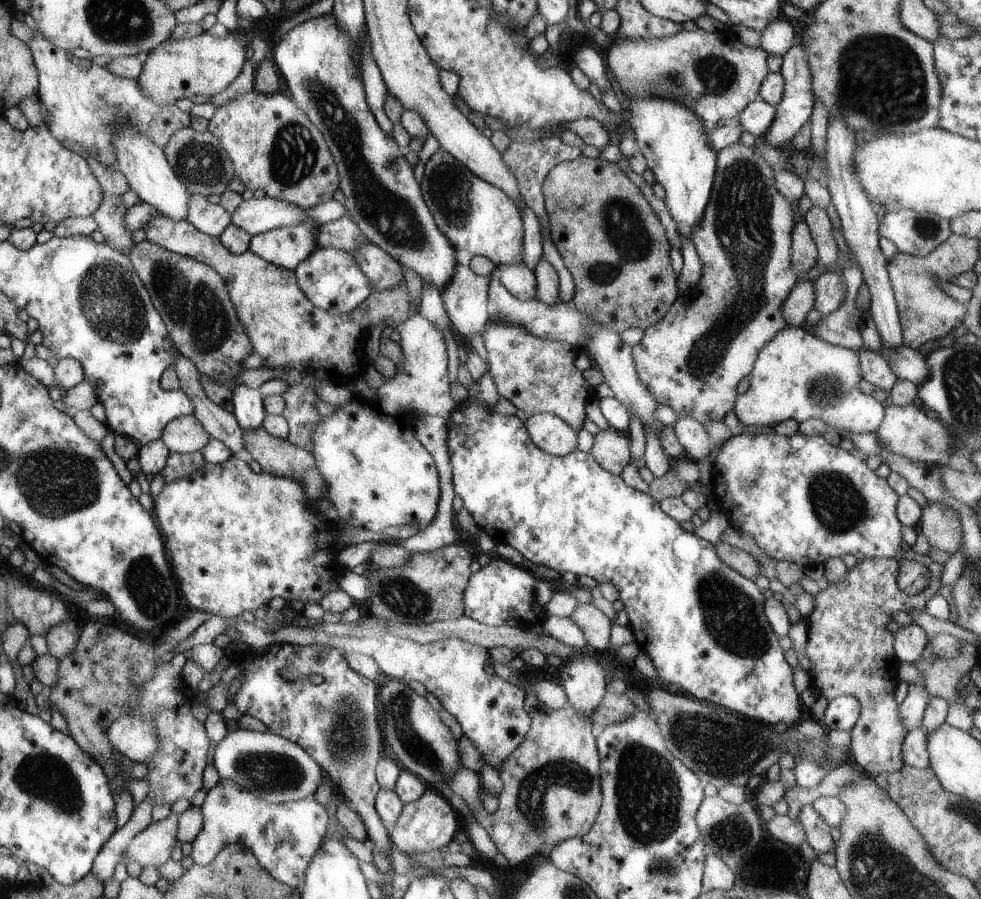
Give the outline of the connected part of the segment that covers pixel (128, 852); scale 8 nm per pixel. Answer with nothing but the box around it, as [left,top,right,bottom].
[122,812,178,867]

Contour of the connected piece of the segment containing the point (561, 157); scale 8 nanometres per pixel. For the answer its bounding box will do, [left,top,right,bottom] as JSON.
[501,135,582,228]

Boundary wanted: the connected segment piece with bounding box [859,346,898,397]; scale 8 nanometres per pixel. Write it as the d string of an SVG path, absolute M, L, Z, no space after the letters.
M862 346L859 354L859 366L863 379L874 384L880 390L888 392L888 397L898 378L890 370L886 360L878 352L868 350L868 346Z

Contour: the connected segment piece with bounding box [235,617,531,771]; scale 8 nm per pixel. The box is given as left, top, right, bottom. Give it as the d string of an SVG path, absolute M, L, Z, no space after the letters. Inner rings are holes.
M236 617L240 618L240 620L235 621L235 627L240 632L241 638L239 641L241 643L247 644L250 646L251 650L256 650L259 648L265 647L265 645L273 645L273 644L292 644L296 646L309 646L310 644L318 644L318 645L324 645L328 648L337 648L340 649L342 652L352 652L352 653L361 653L367 656L370 656L376 664L378 664L378 667L380 668L380 672L384 674L386 677L389 678L398 678L398 680L401 680L403 682L410 682L410 681L418 681L421 682L426 690L428 691L428 695L431 696L440 707L443 707L447 712L450 712L454 718L456 718L456 721L458 724L460 724L463 736L466 736L476 748L478 748L478 752L482 754L482 758L486 760L486 764L488 766L492 766L494 770L498 771L500 770L500 766L502 766L502 762L504 762L504 758L508 756L508 754L514 753L514 750L518 749L518 746L522 745L522 742L524 742L524 738L526 738L526 734L528 734L528 730L530 730L530 724L531 724L531 718L530 714L526 712L525 710L525 698L527 696L527 692L524 690L524 687L520 687L518 682L506 682L506 680L502 680L498 674L492 674L492 672L486 672L484 670L484 662L486 662L486 658L488 658L488 651L484 650L484 648L480 648L480 646L474 646L474 644L470 644L470 642L464 642L464 640L458 639L458 638L450 638L445 640L440 640L439 642L430 642L430 643L418 643L409 639L402 639L398 638L398 636L394 636L393 634L381 634L376 635L373 637L366 637L366 638L356 638L356 637L350 637L348 636L328 636L328 634L324 634L323 631L312 629L312 627L300 627L298 625L284 625L280 628L278 628L275 631L271 631L270 633L266 634L262 631L262 629L254 627L252 623L248 623L242 619L242 617Z

